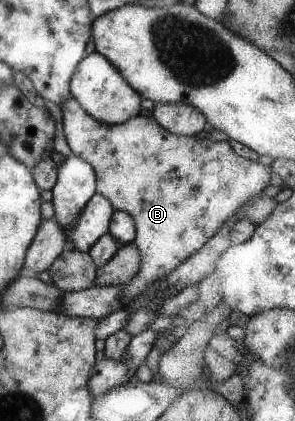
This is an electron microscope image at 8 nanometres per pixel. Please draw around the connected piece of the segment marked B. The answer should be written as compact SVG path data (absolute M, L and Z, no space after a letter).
M72 96L64 99L59 104L59 107L61 108L62 113L61 121L66 144L72 151L72 154L76 155L78 158L84 159L84 162L87 162L95 171L96 193L104 195L104 198L107 198L111 202L111 205L116 211L127 212L133 218L135 226L133 243L139 250L141 265L139 272L135 274L135 277L131 278L126 285L122 286L124 304L138 296L151 282L157 281L160 277L167 275L176 265L179 265L180 262L184 261L190 253L196 252L204 242L210 239L213 234L216 234L220 225L228 220L231 214L235 214L235 210L238 209L240 205L244 204L250 197L262 193L262 190L269 184L270 167L262 165L255 160L253 161L252 159L244 158L240 156L240 154L236 154L228 141L211 142L208 137L199 139L199 136L197 135L175 135L172 134L171 131L164 130L164 127L161 127L153 117L144 117L139 113L135 117L129 118L127 121L117 125L110 126L104 123L98 124L96 123L96 119L92 118Z

